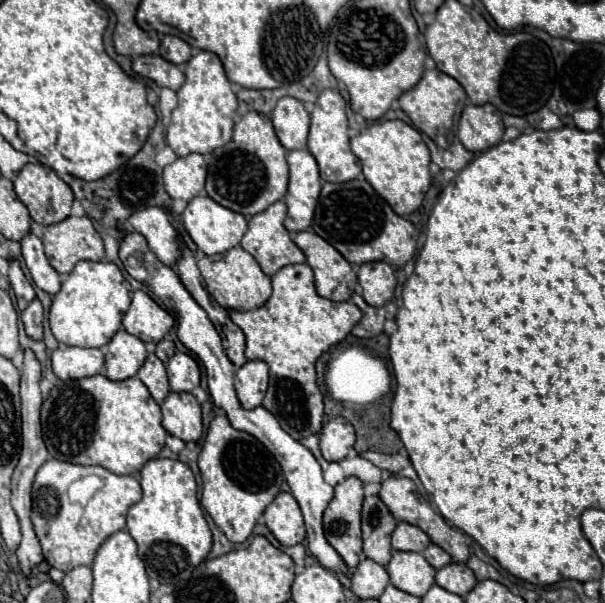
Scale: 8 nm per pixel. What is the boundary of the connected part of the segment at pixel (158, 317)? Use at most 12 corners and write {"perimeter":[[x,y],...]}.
{"perimeter":[[134,291],[124,329],[158,343],[174,319],[144,291]]}

